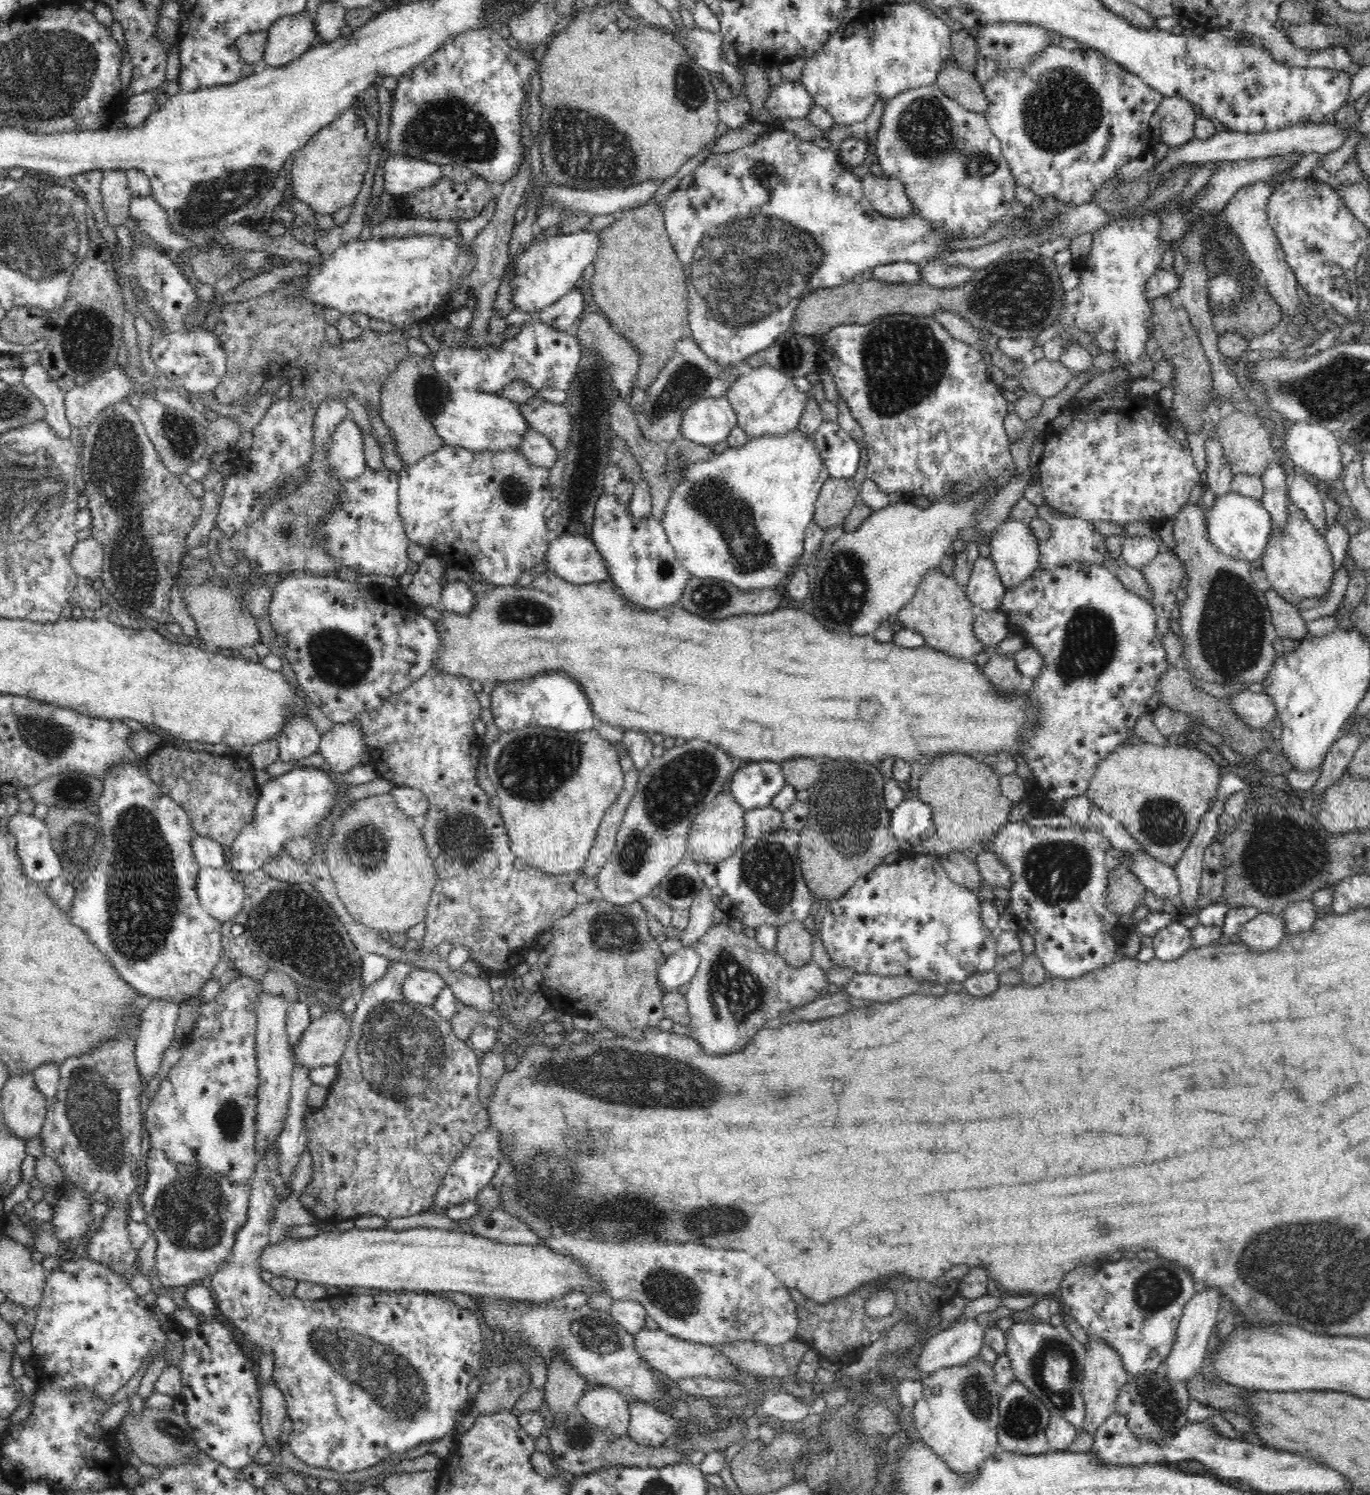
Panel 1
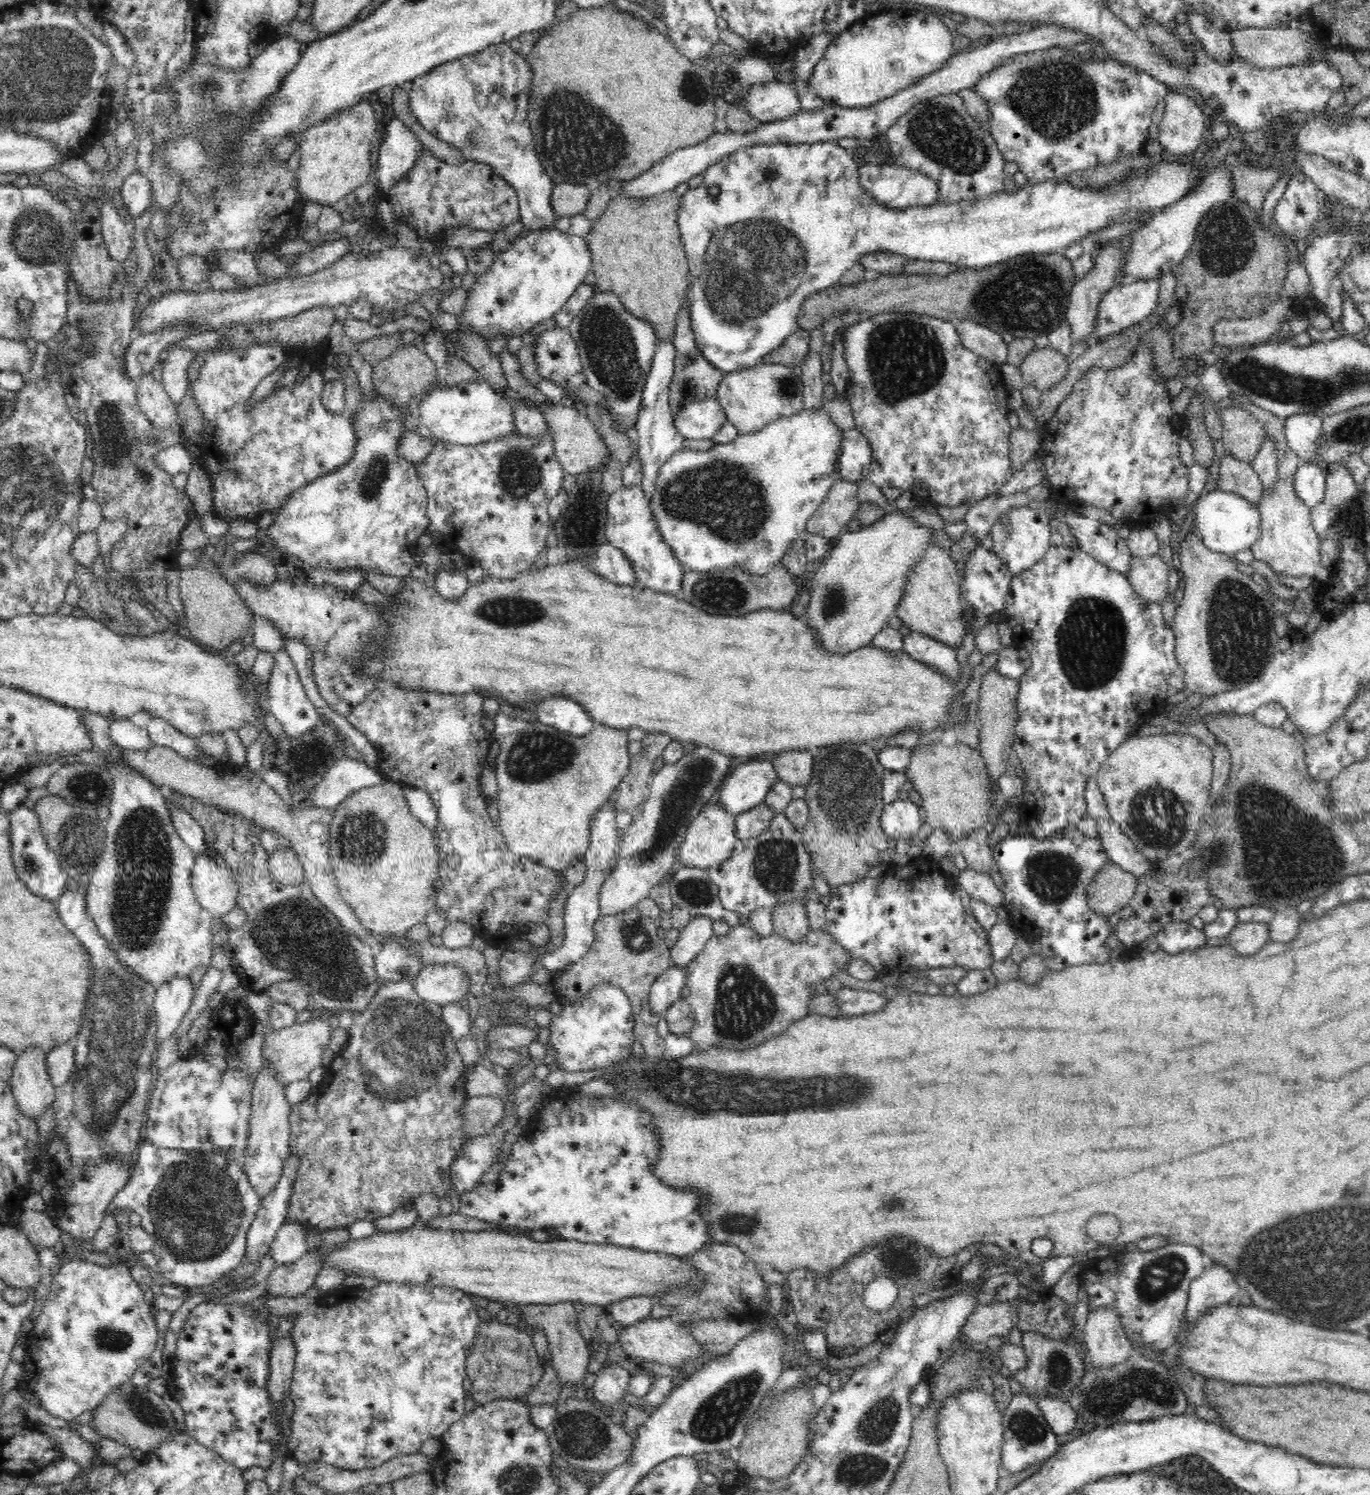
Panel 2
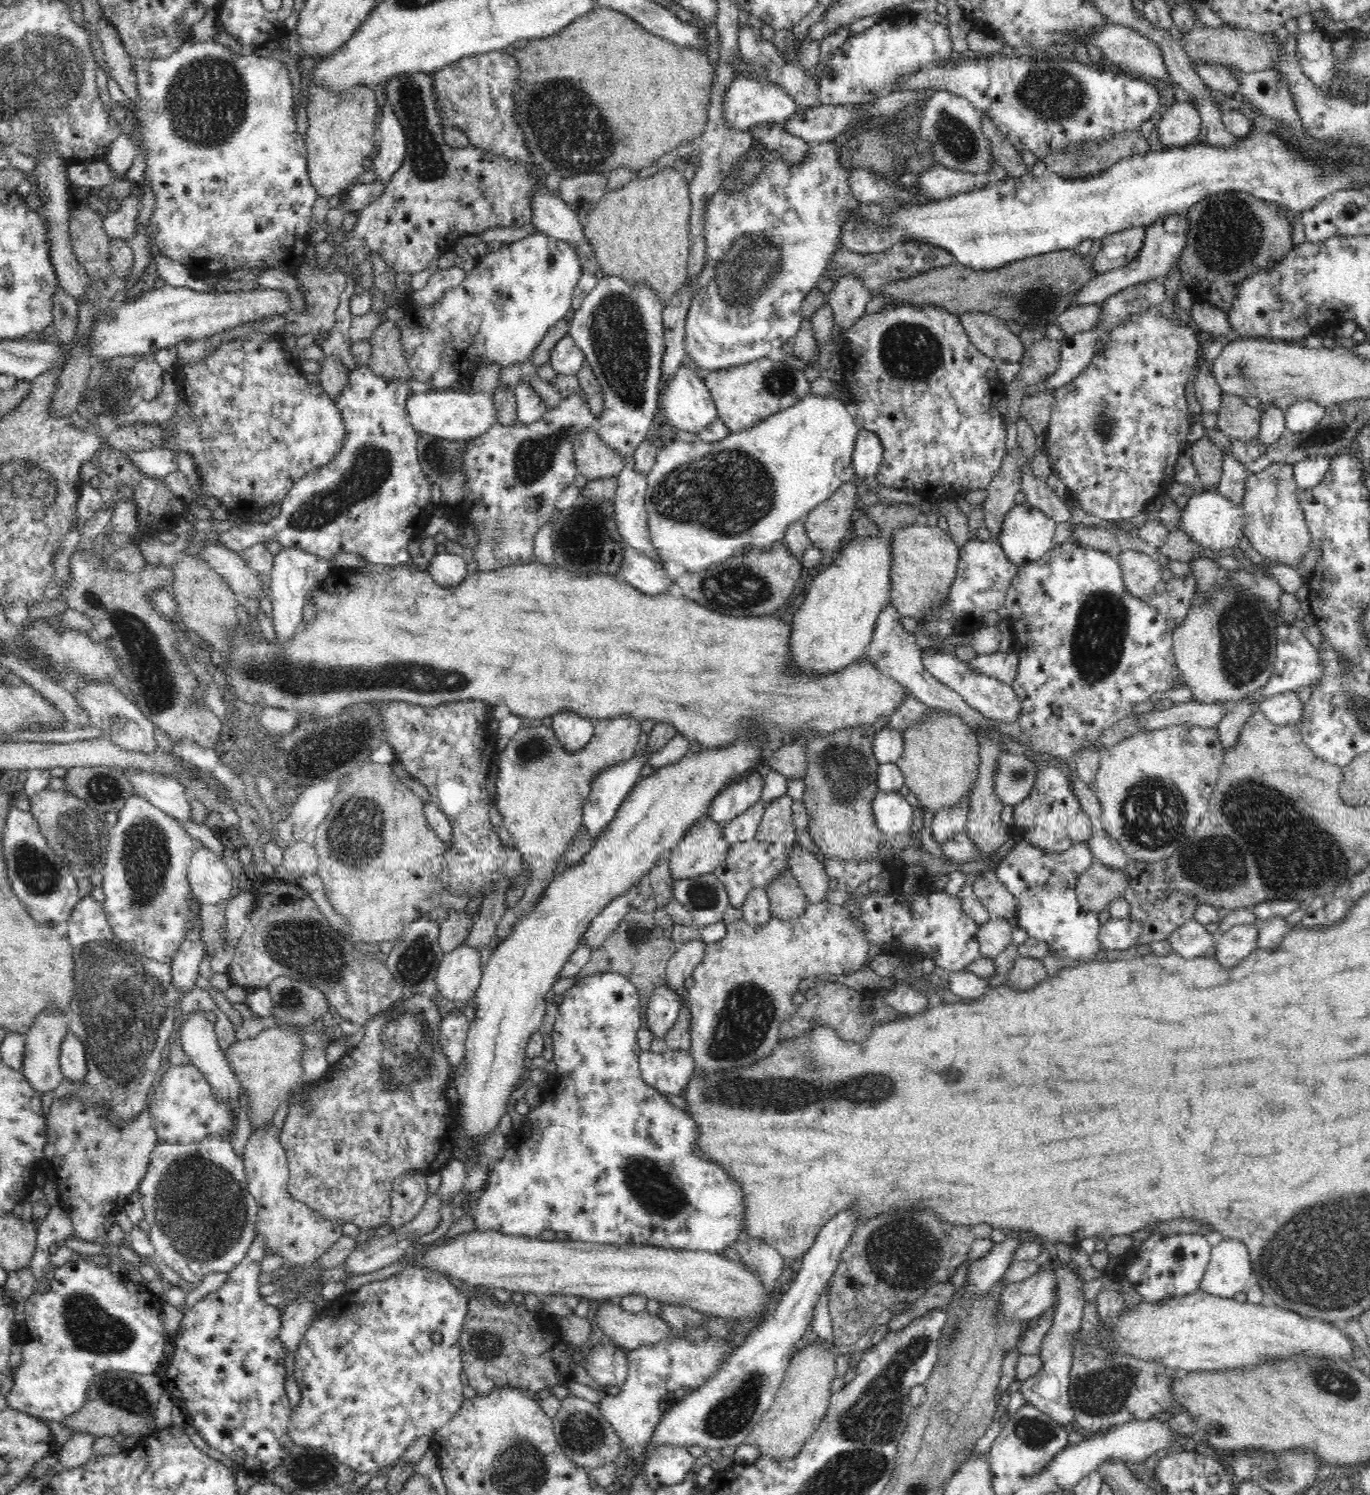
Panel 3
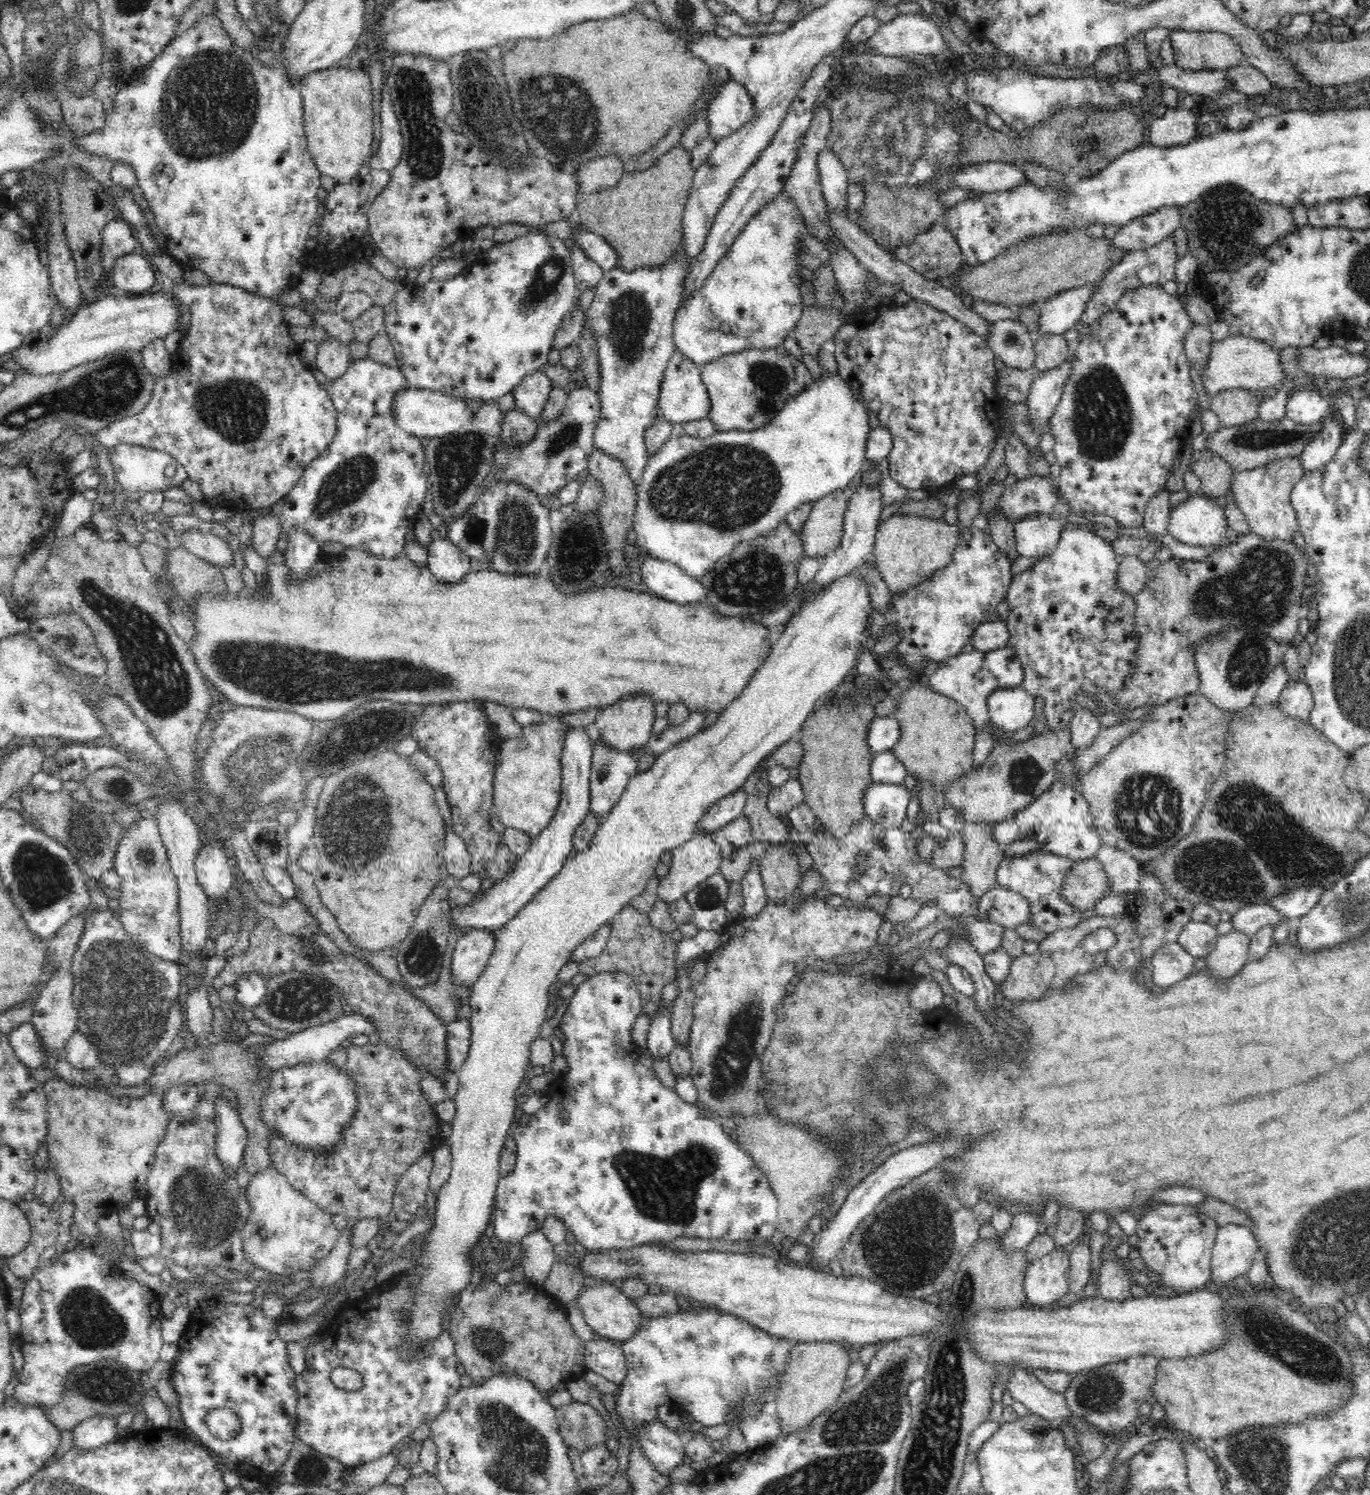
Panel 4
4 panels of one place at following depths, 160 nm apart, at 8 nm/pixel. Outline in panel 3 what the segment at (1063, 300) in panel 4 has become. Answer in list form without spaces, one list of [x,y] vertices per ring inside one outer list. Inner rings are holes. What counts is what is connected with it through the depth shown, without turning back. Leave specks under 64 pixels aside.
[[[1167,215],[1149,224],[1146,230],[1146,238],[1142,250],[1127,264],[1112,271],[1104,272],[1100,276],[1095,276],[1090,282],[1082,286],[1072,306],[1101,305],[1106,297],[1128,288],[1132,285],[1148,281],[1163,280],[1170,270],[1172,264],[1179,262],[1182,252],[1187,244],[1188,216]]]

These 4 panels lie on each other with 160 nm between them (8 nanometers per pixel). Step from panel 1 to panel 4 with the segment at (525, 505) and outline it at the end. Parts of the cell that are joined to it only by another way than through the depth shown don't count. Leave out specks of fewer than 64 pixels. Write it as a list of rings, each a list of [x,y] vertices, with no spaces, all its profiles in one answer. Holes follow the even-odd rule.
[[[582,386],[568,389],[567,405],[558,418],[539,422],[535,435],[522,448],[507,448],[500,442],[493,455],[490,478],[492,481],[519,482],[529,488],[544,504],[548,498],[564,488],[568,482],[587,469],[587,460],[595,450],[594,434],[601,417],[601,402],[598,391]]]

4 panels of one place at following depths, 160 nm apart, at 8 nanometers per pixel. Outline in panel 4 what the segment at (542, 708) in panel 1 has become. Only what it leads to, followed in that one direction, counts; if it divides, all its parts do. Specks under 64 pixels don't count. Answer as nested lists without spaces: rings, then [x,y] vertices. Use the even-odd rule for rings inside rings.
[[[570,727],[565,732],[564,748],[561,753],[561,799],[550,824],[534,838],[529,849],[519,857],[514,868],[484,893],[478,892],[474,900],[464,908],[452,909],[451,928],[487,929],[498,932],[530,902],[534,895],[560,872],[564,861],[574,854],[573,836],[575,828],[586,818],[590,806],[590,775],[592,739],[586,728]]]

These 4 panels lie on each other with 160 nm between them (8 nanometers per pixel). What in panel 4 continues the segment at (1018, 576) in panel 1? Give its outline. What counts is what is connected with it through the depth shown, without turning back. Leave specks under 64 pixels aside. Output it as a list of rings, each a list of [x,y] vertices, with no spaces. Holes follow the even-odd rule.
[[[1030,513],[1015,522],[1014,538],[1019,556],[1045,557],[1058,544],[1064,521],[1048,513]]]

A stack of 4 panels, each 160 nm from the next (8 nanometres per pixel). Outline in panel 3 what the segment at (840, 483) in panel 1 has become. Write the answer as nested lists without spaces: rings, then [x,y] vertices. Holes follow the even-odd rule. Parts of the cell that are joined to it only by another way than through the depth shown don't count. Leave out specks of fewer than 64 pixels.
[[[855,481],[843,482],[826,502],[816,506],[804,517],[805,529],[812,545],[820,550],[842,548],[852,512],[859,505]]]

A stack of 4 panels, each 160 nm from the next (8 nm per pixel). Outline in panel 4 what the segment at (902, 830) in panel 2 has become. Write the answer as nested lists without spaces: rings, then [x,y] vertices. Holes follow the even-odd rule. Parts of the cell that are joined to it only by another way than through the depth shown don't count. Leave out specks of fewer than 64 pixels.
[[[874,783],[864,798],[867,817],[884,828],[907,826],[906,810],[910,804],[911,792],[902,784]]]

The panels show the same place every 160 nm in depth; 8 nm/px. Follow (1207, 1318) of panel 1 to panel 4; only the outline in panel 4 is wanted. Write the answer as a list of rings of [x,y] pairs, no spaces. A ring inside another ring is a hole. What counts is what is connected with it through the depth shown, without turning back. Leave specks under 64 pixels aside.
[[[1247,1226],[1220,1227],[1211,1254],[1211,1287],[1227,1289],[1235,1278],[1250,1271],[1260,1252],[1258,1240]]]

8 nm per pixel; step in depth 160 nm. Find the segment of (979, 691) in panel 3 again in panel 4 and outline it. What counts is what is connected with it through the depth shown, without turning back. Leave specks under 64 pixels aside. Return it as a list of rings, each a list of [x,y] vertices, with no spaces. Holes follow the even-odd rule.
[[[1021,687],[996,688],[987,705],[994,729],[1004,733],[1026,728],[1040,711],[1038,700]]]

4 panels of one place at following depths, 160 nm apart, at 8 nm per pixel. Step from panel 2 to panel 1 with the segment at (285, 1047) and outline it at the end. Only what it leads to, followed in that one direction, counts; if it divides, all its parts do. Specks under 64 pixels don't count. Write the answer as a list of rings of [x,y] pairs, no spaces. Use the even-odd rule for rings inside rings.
[[[336,1008],[325,1010],[321,1017],[312,1020],[308,1028],[302,1032],[302,1038],[294,1046],[290,1045],[292,1062],[302,1063],[310,1070],[321,1066],[337,1066],[342,1058],[344,1046],[350,1039],[352,1019],[350,1020],[346,1016],[340,1008]]]

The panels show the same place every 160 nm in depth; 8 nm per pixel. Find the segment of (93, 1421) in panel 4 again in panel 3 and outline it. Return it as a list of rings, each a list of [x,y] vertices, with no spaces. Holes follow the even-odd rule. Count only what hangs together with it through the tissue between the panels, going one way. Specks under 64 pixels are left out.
[[[74,1431],[72,1438],[56,1450],[58,1462],[53,1466],[55,1472],[84,1466],[92,1458],[92,1443],[95,1438],[89,1432]]]

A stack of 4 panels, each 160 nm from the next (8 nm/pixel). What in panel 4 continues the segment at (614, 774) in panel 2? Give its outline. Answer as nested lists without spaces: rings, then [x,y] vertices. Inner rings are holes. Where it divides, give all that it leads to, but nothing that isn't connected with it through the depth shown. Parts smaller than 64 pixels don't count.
[[[646,695],[620,698],[616,704],[602,710],[593,726],[598,730],[601,740],[614,750],[621,753],[640,750],[643,748],[643,744],[647,743],[647,740],[652,736],[650,731],[652,731],[653,724],[656,721],[654,705],[655,702]],[[563,715],[550,716],[548,720],[524,727],[522,735],[501,743],[496,760],[492,810],[505,828],[522,830],[534,840],[550,824],[561,799],[561,753],[565,732],[570,727],[562,721]]]

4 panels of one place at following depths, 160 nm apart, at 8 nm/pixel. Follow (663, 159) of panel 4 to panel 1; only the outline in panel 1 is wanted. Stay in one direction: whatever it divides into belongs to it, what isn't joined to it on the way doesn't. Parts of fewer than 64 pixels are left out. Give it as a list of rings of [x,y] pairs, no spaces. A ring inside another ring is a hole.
[[[651,200],[642,207],[636,209],[624,210],[620,212],[616,220],[603,229],[599,234],[600,249],[597,251],[596,258],[593,260],[595,266],[595,275],[592,278],[592,292],[594,292],[594,300],[596,304],[600,306],[602,313],[608,317],[611,322],[611,327],[618,333],[623,334],[624,338],[627,338],[635,350],[637,350],[640,357],[639,373],[637,381],[635,382],[635,388],[649,388],[649,386],[656,380],[660,371],[666,366],[666,362],[674,356],[676,342],[682,340],[682,338],[688,338],[691,336],[691,330],[689,327],[689,298],[686,288],[686,277],[684,274],[684,267],[681,260],[678,258],[677,252],[674,249],[670,238],[668,238],[668,232],[666,231],[664,220],[664,205],[657,206],[654,200]]]

